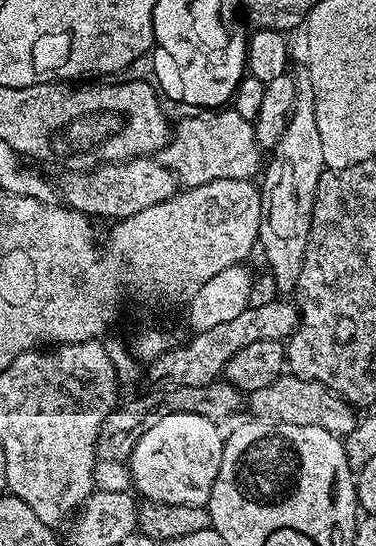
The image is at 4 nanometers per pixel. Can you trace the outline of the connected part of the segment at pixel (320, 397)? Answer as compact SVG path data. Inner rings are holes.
M286 373L271 385L252 392L248 396L247 407L248 403L256 418L283 425L319 425L319 429L327 429L331 434L342 437L350 435L359 422L353 404L342 395L315 379L301 379L292 373Z

